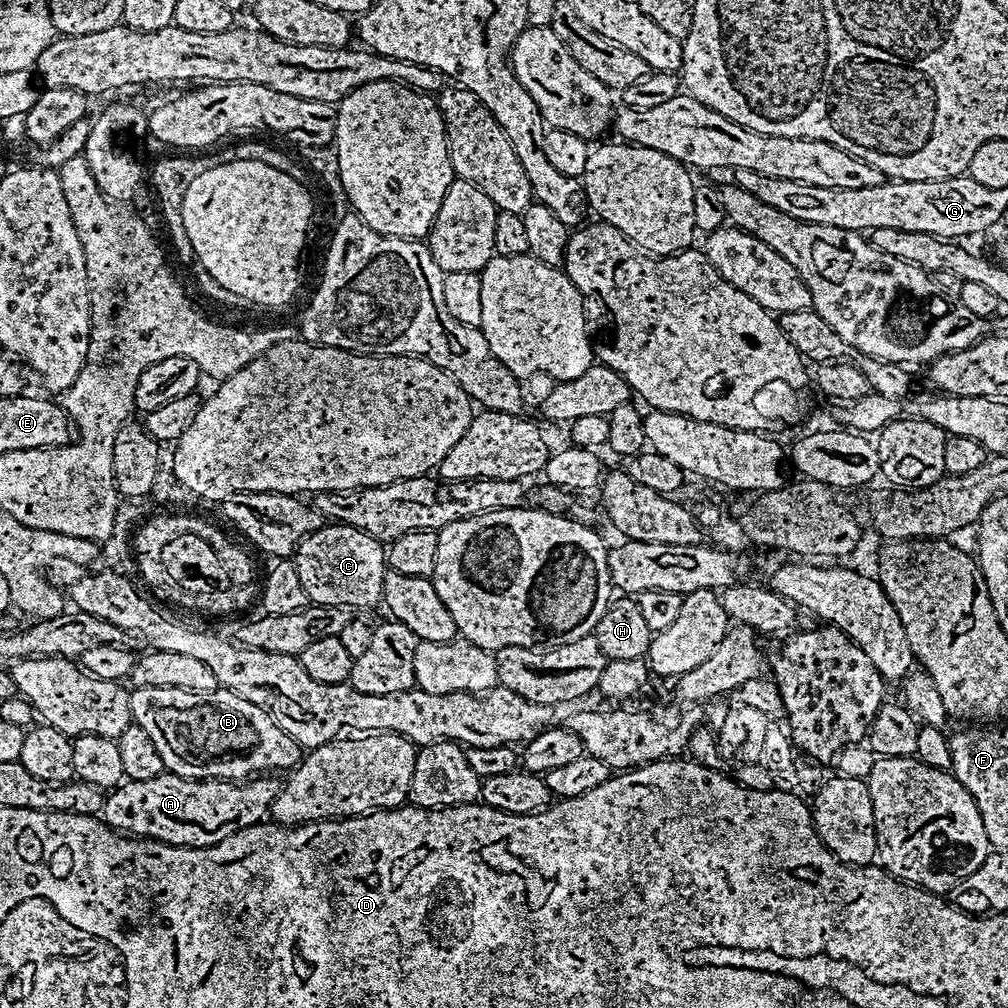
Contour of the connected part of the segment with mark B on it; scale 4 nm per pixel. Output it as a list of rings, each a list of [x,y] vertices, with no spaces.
[[[133,687],[130,692],[130,706],[134,723],[142,726],[146,734],[150,734],[158,754],[162,754],[165,769],[173,776],[181,776],[187,780],[247,782],[265,774],[276,774],[272,772],[287,773],[302,759],[300,743],[283,732],[274,722],[274,718],[266,714],[266,710],[227,690],[198,694],[177,688]]]

